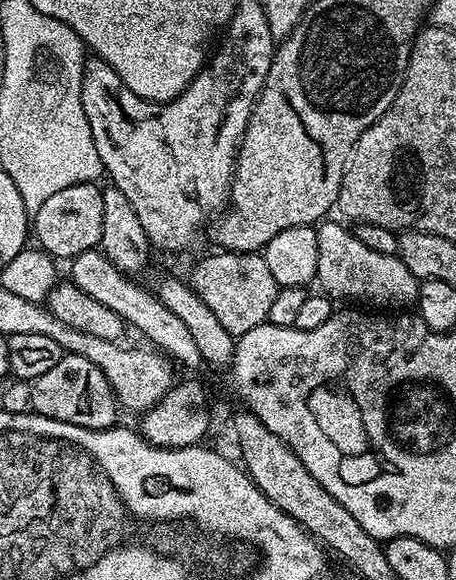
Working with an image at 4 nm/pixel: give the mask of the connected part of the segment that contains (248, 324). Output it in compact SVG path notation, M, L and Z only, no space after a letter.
M216 252L194 267L191 286L199 299L211 309L215 319L219 319L219 323L223 323L225 330L236 339L268 322L271 303L275 303L279 286L260 252Z

